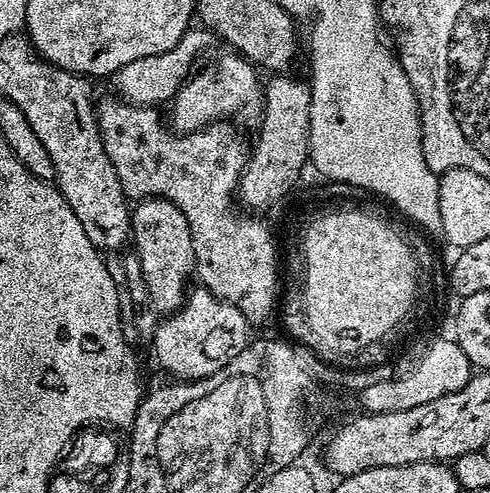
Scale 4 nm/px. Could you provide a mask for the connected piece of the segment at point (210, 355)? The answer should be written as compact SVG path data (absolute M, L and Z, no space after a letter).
M195 286L188 291L187 299L177 311L160 319L153 348L155 348L155 356L159 359L160 366L165 371L172 372L175 375L172 377L183 382L206 380L207 377L217 374L217 370L221 370L226 364L233 362L233 358L237 358L237 354L241 354L241 350L245 350L245 346L249 343L247 331L249 331L248 322L241 314L241 310L237 310L237 306L217 298L208 288Z

